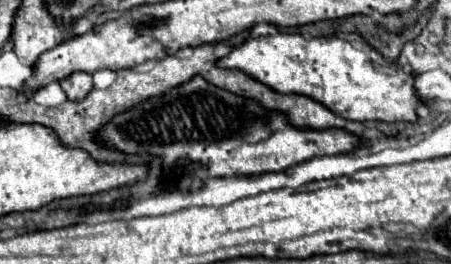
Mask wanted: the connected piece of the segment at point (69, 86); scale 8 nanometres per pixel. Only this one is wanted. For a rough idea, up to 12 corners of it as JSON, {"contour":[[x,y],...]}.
{"contour":[[72,73],[60,83],[70,101],[92,91],[92,75]]}

